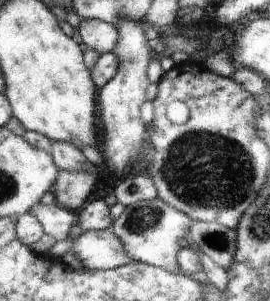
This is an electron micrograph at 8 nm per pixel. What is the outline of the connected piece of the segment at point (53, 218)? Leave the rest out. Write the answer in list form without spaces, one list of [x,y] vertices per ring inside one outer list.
[[[40,202],[31,209],[31,213],[42,225],[44,233],[54,237],[55,241],[66,239],[71,228],[78,224],[77,216],[72,211],[59,207],[55,202],[48,205],[42,205]]]

